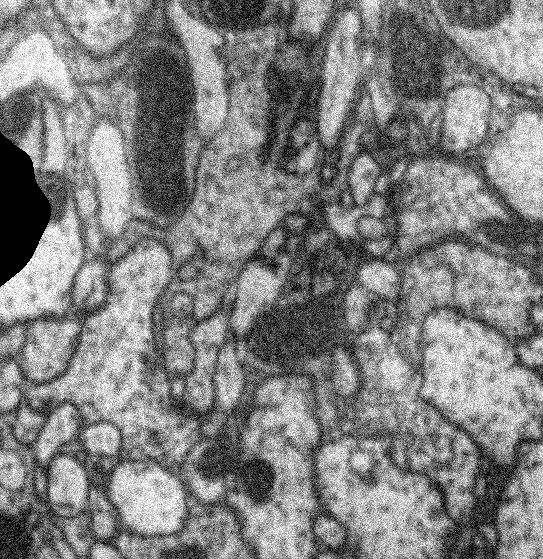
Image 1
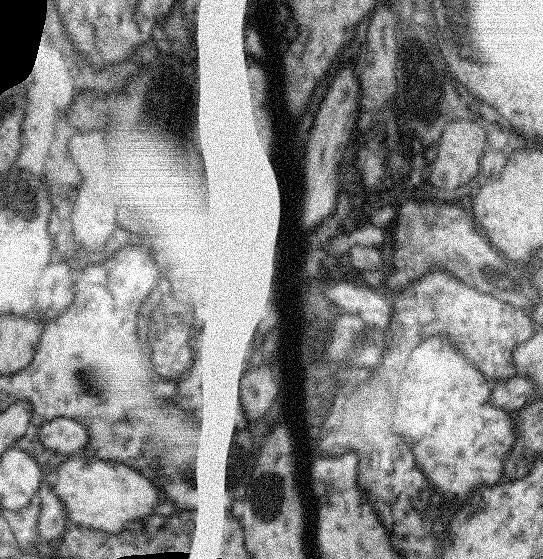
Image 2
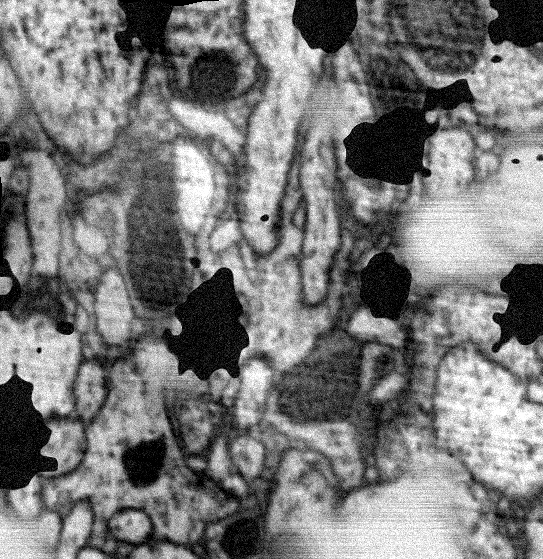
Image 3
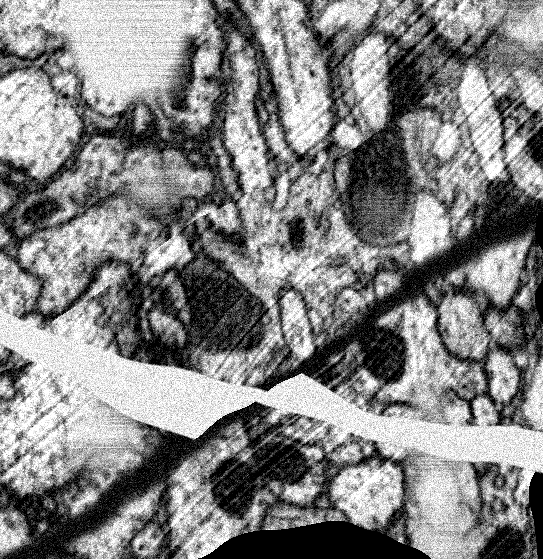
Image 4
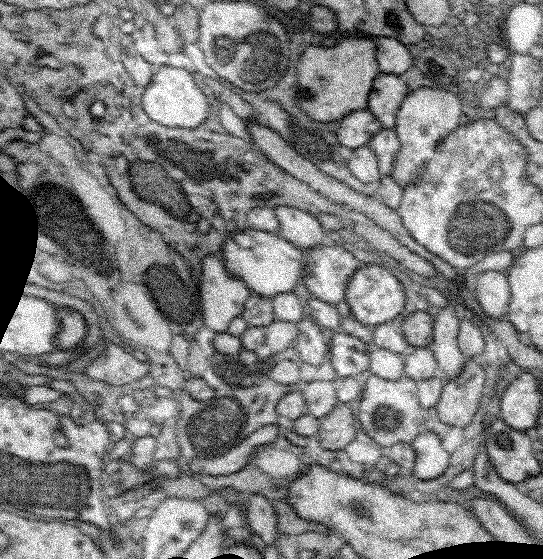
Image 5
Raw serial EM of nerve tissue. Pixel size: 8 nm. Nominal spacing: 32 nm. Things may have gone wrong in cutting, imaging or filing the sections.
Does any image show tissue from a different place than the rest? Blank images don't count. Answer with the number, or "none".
5

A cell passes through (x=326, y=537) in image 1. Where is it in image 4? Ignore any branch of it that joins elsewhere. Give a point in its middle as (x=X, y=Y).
(x=145, y=544)

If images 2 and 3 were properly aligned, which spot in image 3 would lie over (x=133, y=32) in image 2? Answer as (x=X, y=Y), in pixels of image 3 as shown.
(x=108, y=116)

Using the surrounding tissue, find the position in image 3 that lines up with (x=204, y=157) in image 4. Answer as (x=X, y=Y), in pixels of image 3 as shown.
(x=363, y=257)

